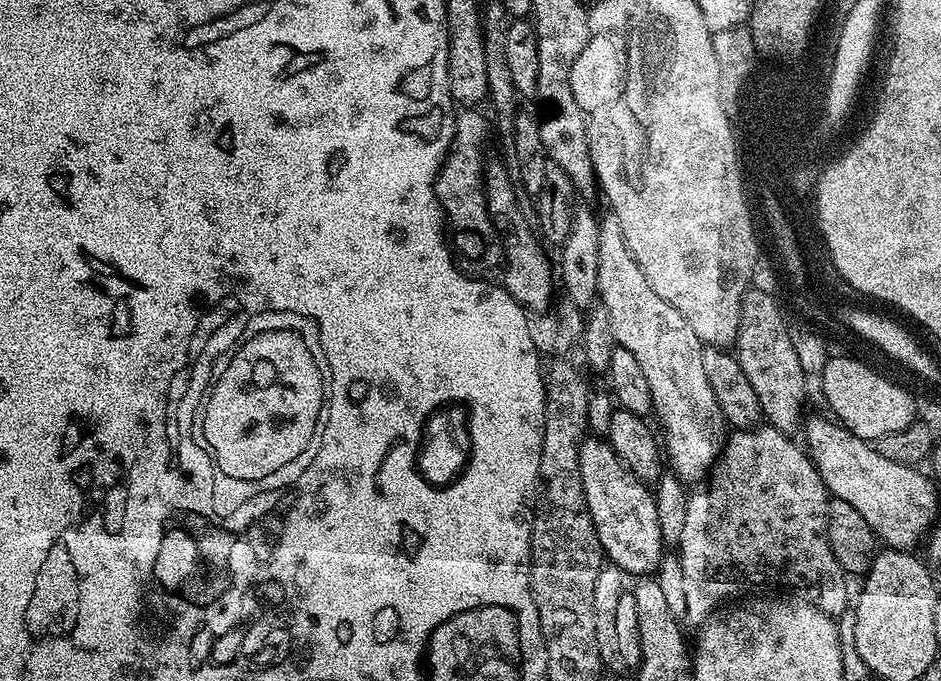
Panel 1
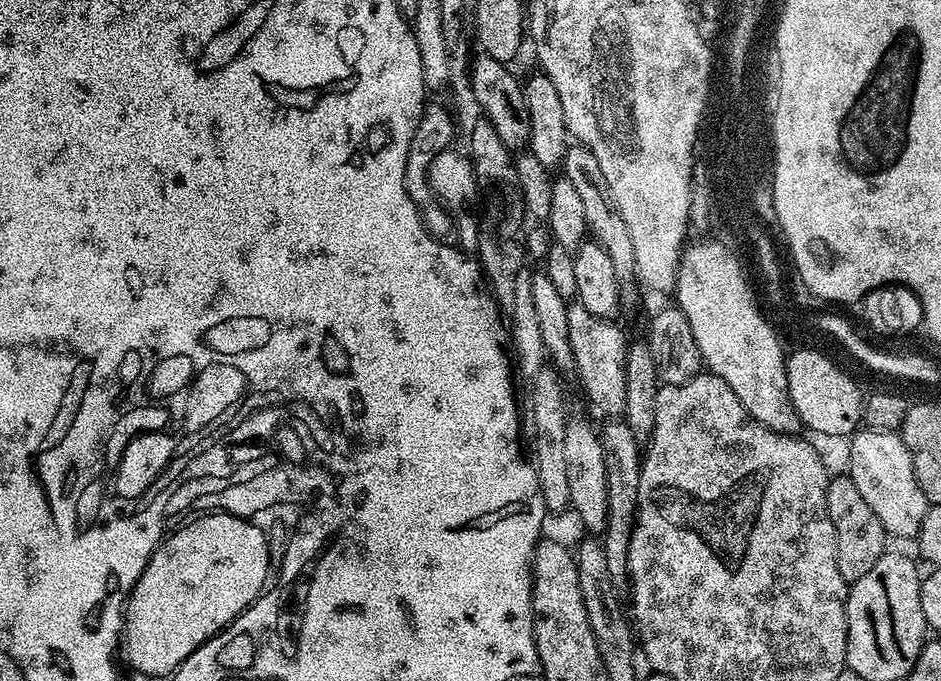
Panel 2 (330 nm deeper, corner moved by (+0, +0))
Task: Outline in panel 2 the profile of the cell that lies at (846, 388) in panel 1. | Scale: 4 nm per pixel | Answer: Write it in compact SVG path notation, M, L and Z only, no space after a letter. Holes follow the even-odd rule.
M813 352L791 353L786 360L786 382L790 390L790 402L798 414L801 425L824 436L851 437L861 427L865 397L860 388L836 364L821 360Z

